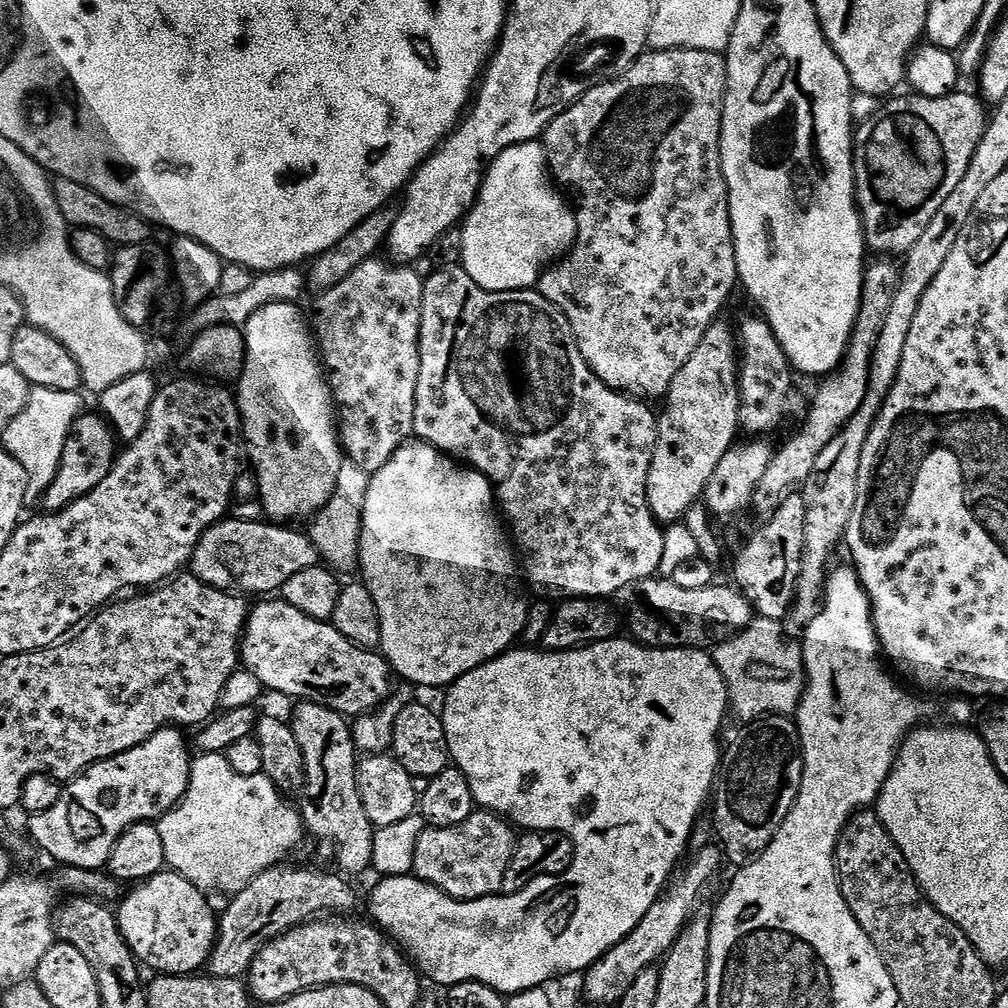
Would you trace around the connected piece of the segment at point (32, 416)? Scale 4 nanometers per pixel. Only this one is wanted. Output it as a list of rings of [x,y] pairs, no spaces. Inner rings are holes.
[[[32,388],[22,414],[18,414],[18,418],[14,418],[10,426],[6,426],[2,434],[2,447],[19,462],[22,470],[26,470],[29,497],[39,497],[56,477],[62,462],[66,438],[74,422],[82,415],[80,398],[80,392]]]

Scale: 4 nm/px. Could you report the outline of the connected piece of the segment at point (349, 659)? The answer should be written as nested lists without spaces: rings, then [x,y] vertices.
[[[264,598],[261,604],[253,603],[248,613],[248,625],[244,627],[244,639],[240,641],[240,658],[243,667],[265,689],[293,696],[293,701],[309,700],[340,712],[343,716],[357,718],[365,713],[373,713],[393,691],[393,673],[390,665],[379,651],[359,648],[350,642],[330,622],[315,620],[302,610],[294,610],[283,598]]]

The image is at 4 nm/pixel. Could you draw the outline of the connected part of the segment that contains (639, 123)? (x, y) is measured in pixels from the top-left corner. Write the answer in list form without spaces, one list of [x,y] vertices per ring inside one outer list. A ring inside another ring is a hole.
[[[665,48],[663,50],[648,50],[644,55],[639,56],[632,65],[625,70],[618,78],[602,82],[598,86],[594,86],[585,95],[581,96],[576,103],[572,104],[562,114],[558,114],[548,124],[544,130],[542,143],[544,153],[548,159],[548,171],[552,173],[557,185],[569,188],[570,191],[576,192],[576,204],[574,200],[574,208],[576,214],[576,243],[572,245],[572,251],[567,253],[559,262],[553,263],[540,277],[538,291],[541,296],[546,297],[552,305],[555,306],[568,320],[568,324],[572,328],[572,333],[576,339],[578,350],[582,354],[584,361],[590,366],[590,370],[602,382],[606,382],[606,386],[610,386],[615,392],[623,392],[625,396],[633,397],[637,400],[645,402],[663,401],[668,395],[670,386],[674,382],[674,378],[678,374],[678,370],[682,370],[682,366],[686,366],[686,362],[690,358],[690,354],[694,354],[694,350],[698,346],[698,342],[702,342],[702,338],[706,334],[708,327],[717,319],[716,316],[724,308],[724,303],[728,300],[728,295],[735,288],[738,288],[738,262],[736,261],[736,251],[734,250],[734,242],[732,241],[732,223],[730,222],[730,206],[728,205],[728,187],[724,181],[722,174],[722,162],[720,161],[720,131],[722,130],[722,114],[724,113],[724,95],[728,92],[728,61],[719,52],[711,52],[710,50],[694,50],[693,48]]]

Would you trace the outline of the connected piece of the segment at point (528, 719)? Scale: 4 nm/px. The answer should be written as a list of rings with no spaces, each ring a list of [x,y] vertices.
[[[631,638],[620,639],[586,644],[565,652],[550,652],[536,646],[516,646],[470,670],[470,674],[462,674],[462,678],[458,678],[447,689],[448,697],[444,700],[442,717],[451,763],[470,782],[470,790],[477,805],[504,817],[513,825],[521,824],[521,829],[524,830],[563,832],[569,836],[576,849],[572,865],[563,874],[538,878],[531,888],[524,888],[512,896],[497,894],[481,900],[455,900],[453,896],[447,896],[425,880],[419,880],[414,874],[377,879],[376,889],[368,900],[368,908],[373,916],[371,919],[377,928],[390,934],[404,955],[434,983],[451,986],[473,980],[479,984],[489,984],[498,993],[511,994],[542,988],[556,976],[571,972],[585,973],[594,961],[601,960],[615,944],[626,938],[626,934],[630,934],[630,930],[634,930],[634,926],[638,926],[638,922],[642,922],[646,910],[650,910],[650,906],[654,906],[654,902],[660,899],[678,865],[685,859],[692,832],[701,819],[700,811],[707,800],[709,803],[710,793],[716,783],[722,759],[719,732],[724,724],[724,715],[727,717],[730,712],[728,687],[707,651],[698,648],[650,648]]]

